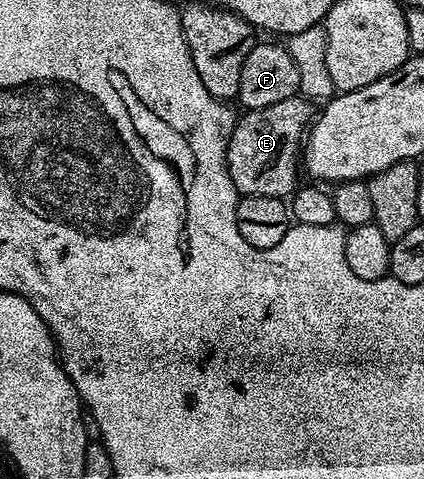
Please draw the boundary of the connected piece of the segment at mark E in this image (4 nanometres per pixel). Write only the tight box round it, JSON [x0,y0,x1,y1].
[227,96,312,199]

